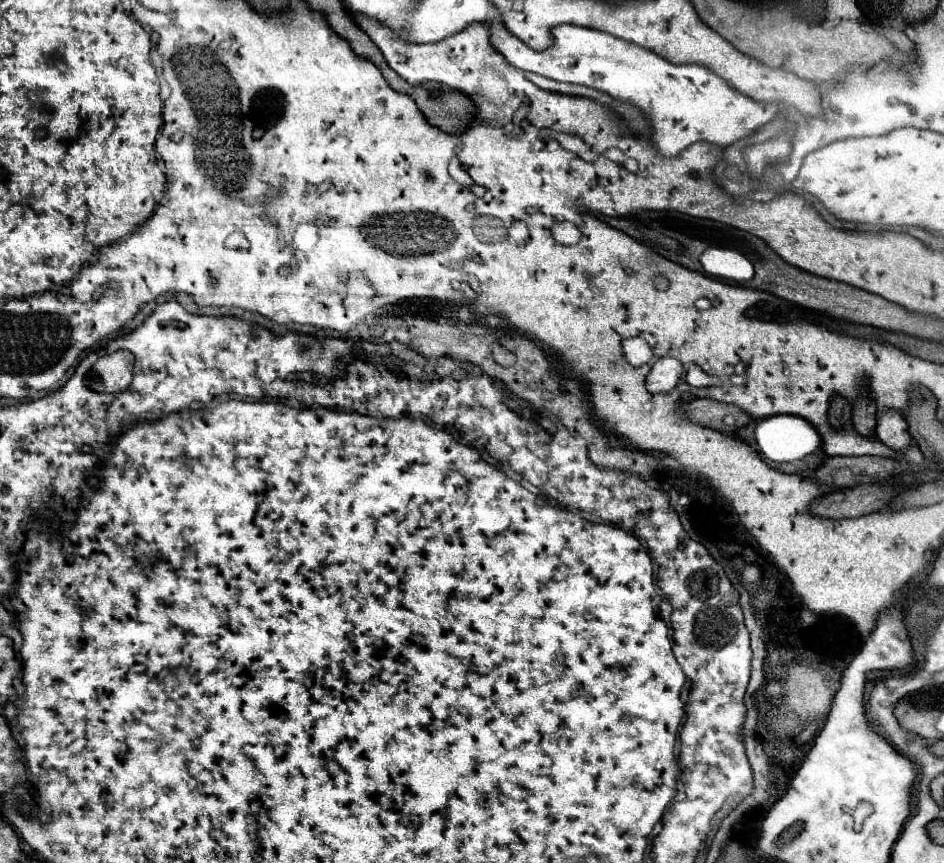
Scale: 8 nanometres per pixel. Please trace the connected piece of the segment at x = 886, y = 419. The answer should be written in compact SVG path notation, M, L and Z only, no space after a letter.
M881 411L879 413L875 437L895 451L903 451L911 445L911 435L907 431L907 423L905 423L903 415L897 411Z

